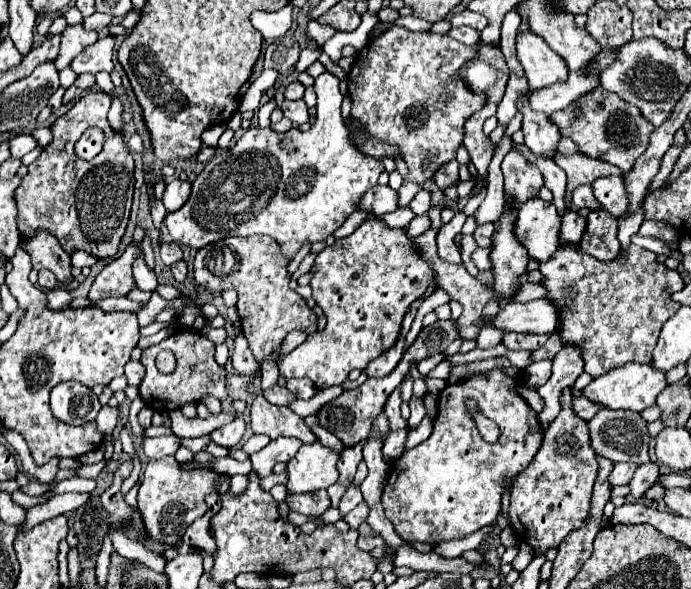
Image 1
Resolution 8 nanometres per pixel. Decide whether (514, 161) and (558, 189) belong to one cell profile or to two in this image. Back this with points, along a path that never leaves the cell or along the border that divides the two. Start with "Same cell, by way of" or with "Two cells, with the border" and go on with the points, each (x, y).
Two cells, with the border (512, 148), (520, 151), (535, 167), (540, 168), (541, 173), (544, 175), (544, 186)

